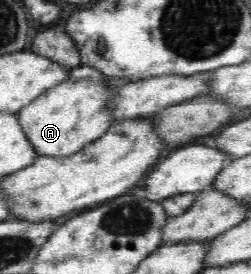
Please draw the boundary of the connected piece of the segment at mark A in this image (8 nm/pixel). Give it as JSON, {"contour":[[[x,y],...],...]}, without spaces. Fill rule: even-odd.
{"contour":[[[66,79],[43,95],[24,105],[16,114],[16,123],[37,156],[69,156],[105,133],[111,123],[105,101],[109,88],[95,80]]]}

